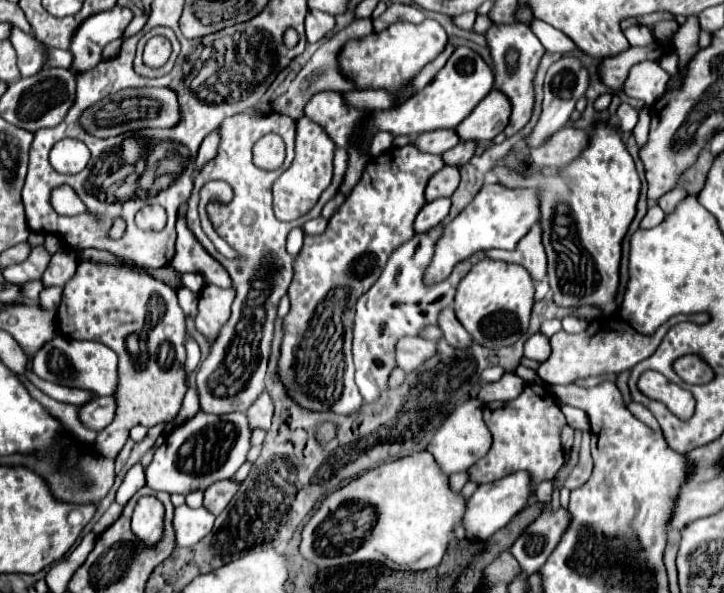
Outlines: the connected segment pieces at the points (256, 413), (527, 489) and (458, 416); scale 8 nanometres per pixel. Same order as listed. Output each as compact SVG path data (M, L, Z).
M263 391L263 393L253 401L253 405L251 405L249 411L247 411L247 417L249 417L251 429L257 429L257 427L269 429L271 417L273 417L273 401L271 401L271 397L269 397L267 391Z
M513 473L499 481L479 485L477 491L467 499L467 509L465 509L461 525L465 527L469 539L483 541L491 537L495 531L503 529L523 507L527 507L529 499L531 499L531 483L527 473Z
M469 399L467 403L455 407L447 419L439 425L435 431L433 439L427 445L427 451L435 457L435 463L439 469L447 475L465 471L465 467L471 467L471 463L477 463L491 447L491 433L487 431L487 425L483 423L481 417L481 407L483 403L479 399Z

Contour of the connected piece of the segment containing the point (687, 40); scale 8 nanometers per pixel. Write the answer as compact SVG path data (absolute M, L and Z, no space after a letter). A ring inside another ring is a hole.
M691 15L687 17L685 25L679 27L679 31L675 33L675 39L673 39L673 45L679 53L679 73L683 71L687 59L691 59L691 55L695 55L695 51L699 51L697 47L697 39L699 39L699 17L697 15Z

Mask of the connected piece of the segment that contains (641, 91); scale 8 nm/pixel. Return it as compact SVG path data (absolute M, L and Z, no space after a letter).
M645 61L645 63L639 63L631 69L623 91L629 97L641 99L647 105L653 105L659 99L659 95L663 95L669 79L671 77L657 63Z

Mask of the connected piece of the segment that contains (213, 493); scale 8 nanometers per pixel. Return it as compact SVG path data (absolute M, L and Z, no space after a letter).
M227 479L227 481L215 481L213 485L209 485L205 489L205 499L203 499L203 505L213 513L213 515L219 515L227 505L229 505L229 499L239 491L241 483L239 481L233 481L233 479Z

